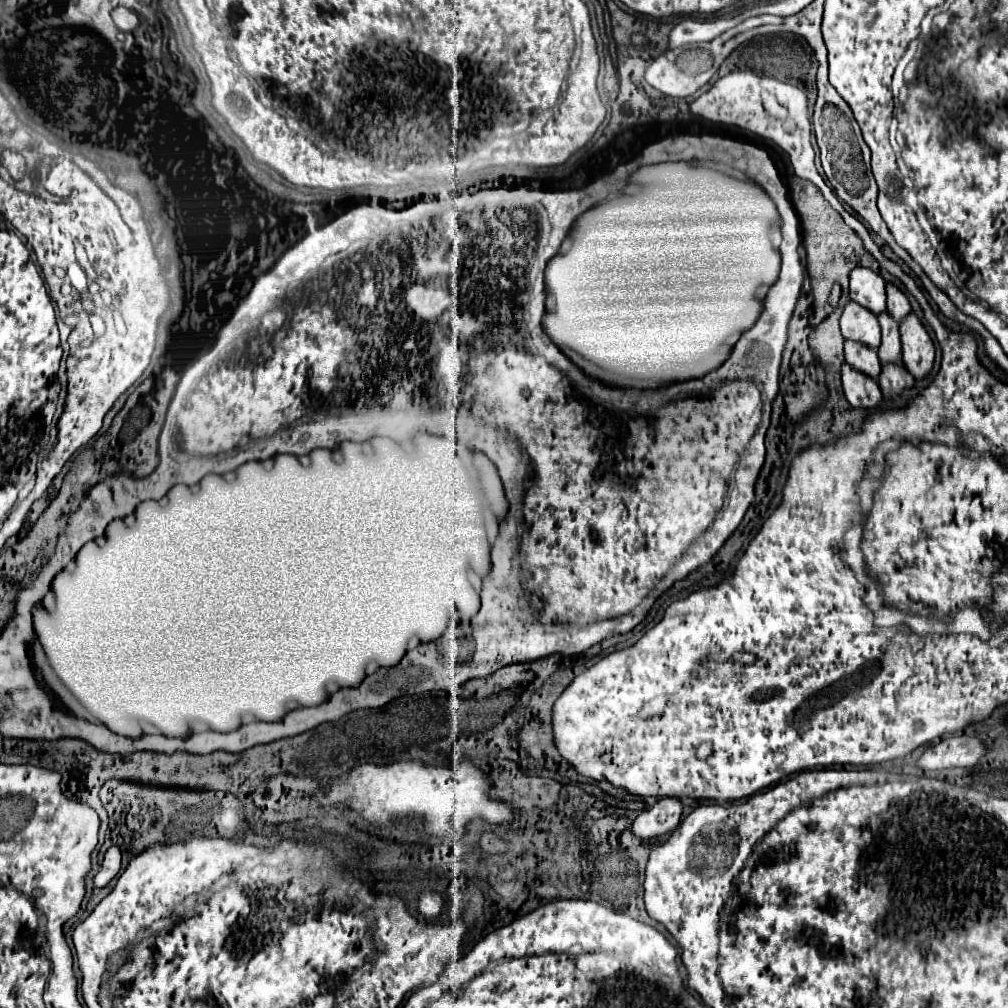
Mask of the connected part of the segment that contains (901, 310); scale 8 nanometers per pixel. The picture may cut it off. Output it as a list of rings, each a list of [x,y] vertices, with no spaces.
[[[887,283],[887,311],[897,319],[901,321],[909,311],[911,311],[911,305],[909,305],[909,299],[905,297],[905,293],[893,285],[893,283]]]

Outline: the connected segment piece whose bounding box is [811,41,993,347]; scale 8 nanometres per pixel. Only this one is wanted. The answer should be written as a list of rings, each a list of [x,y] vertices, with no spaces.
[[[817,41],[817,43],[811,43],[811,49],[817,53],[817,63],[819,63],[819,69],[817,69],[817,101],[815,101],[815,107],[813,107],[813,115],[811,115],[811,121],[813,121],[813,129],[815,129],[815,137],[817,137],[817,145],[821,149],[821,163],[823,163],[823,169],[825,169],[825,175],[827,179],[831,181],[831,187],[835,189],[837,197],[843,201],[843,203],[849,203],[855,213],[869,225],[871,231],[875,231],[877,235],[881,235],[887,245],[917,273],[917,277],[923,281],[927,293],[931,295],[931,299],[939,305],[941,313],[953,321],[959,321],[963,325],[967,325],[969,329],[973,329],[975,333],[979,333],[985,341],[985,347],[993,347],[993,343],[989,343],[989,331],[973,317],[967,317],[963,315],[953,303],[951,299],[925,275],[925,271],[913,261],[913,257],[907,255],[907,251],[903,247],[899,247],[893,239],[893,235],[887,231],[885,227],[885,221],[881,219],[881,213],[877,209],[877,183],[873,179],[873,173],[871,173],[871,165],[869,165],[869,147],[865,145],[863,137],[861,137],[861,129],[851,113],[851,107],[843,101],[843,97],[835,91],[835,87],[829,83],[827,79],[827,49],[825,49],[825,43],[823,41]]]

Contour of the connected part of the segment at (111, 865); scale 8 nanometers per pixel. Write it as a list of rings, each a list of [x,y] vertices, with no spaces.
[[[109,847],[109,851],[105,853],[101,871],[95,875],[93,883],[95,887],[105,887],[121,869],[121,849],[119,847]]]

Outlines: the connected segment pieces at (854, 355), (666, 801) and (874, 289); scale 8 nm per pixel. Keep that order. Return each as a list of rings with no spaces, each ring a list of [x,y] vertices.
[[[849,339],[845,341],[845,361],[869,377],[877,377],[881,371],[877,351],[857,341],[849,341]]]
[[[663,797],[651,809],[645,809],[637,815],[637,819],[631,825],[631,831],[635,837],[639,837],[643,841],[661,837],[679,825],[681,811],[683,811],[683,807],[681,807],[679,799]]]
[[[855,267],[849,273],[849,297],[875,315],[885,311],[885,281],[869,267]]]

